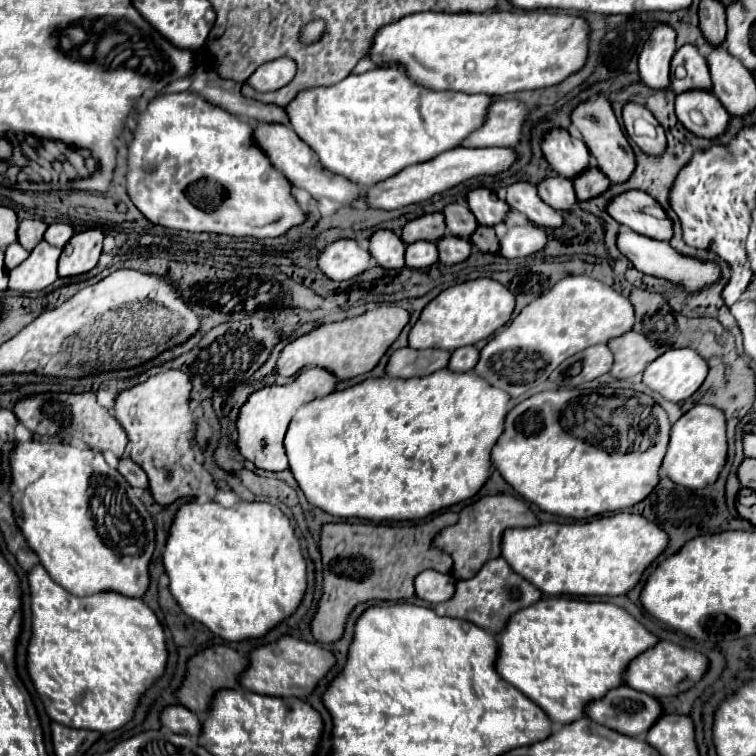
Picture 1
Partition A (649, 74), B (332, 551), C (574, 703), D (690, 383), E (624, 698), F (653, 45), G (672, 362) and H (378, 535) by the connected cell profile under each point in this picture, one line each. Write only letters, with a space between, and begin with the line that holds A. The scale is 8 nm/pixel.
A F
B H
C
D G
E

